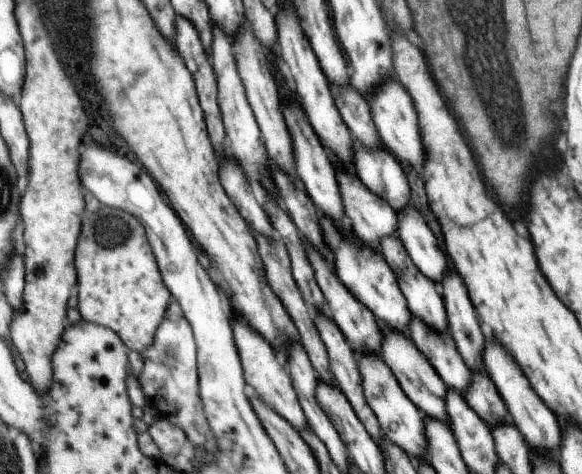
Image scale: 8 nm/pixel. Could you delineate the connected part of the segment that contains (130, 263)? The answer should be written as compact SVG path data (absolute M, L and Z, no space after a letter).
M101 206L97 214L85 216L85 224L80 236L79 250L76 250L76 267L79 272L77 310L81 318L110 328L127 346L129 351L140 353L152 343L152 338L165 314L169 300L168 287L164 284L155 254L148 243L144 228L133 215Z

